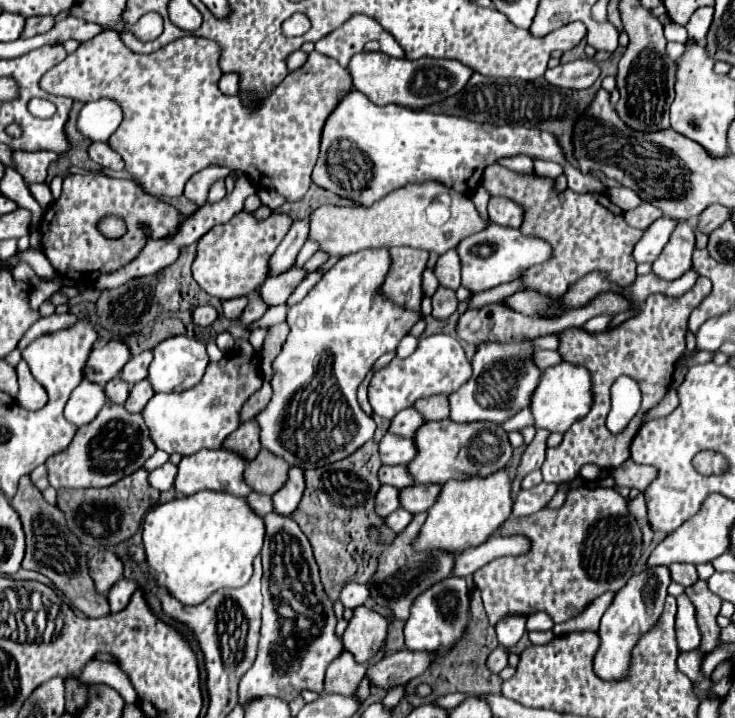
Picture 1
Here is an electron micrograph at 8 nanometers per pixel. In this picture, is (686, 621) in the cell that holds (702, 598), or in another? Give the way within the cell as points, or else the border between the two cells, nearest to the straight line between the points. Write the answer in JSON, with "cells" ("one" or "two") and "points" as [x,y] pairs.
{"cells":"two","points":[[685,593],[689,596],[689,599],[692,599],[693,605],[695,605],[696,607],[697,621],[702,633],[702,643],[701,646],[698,648]]}

